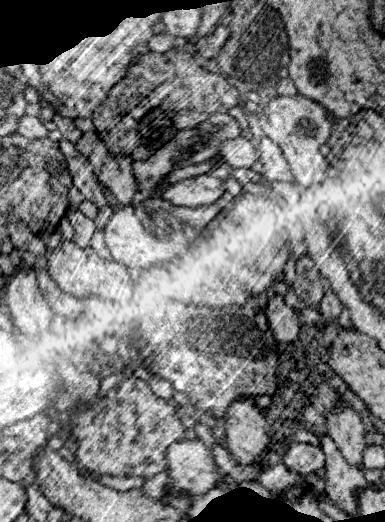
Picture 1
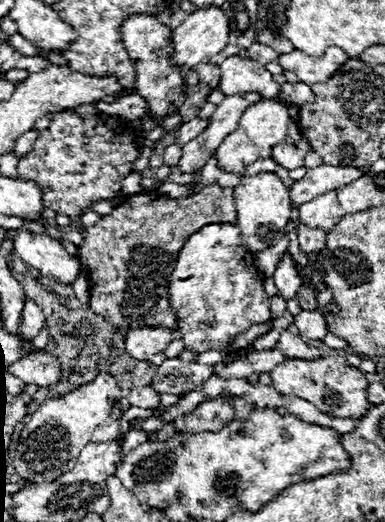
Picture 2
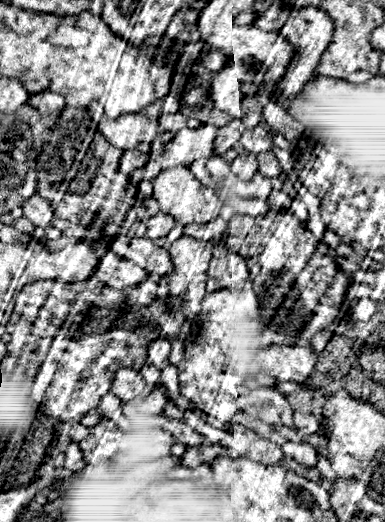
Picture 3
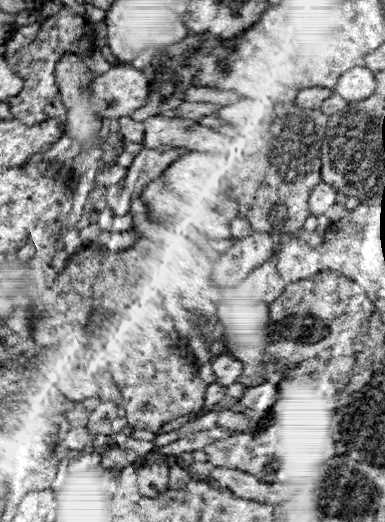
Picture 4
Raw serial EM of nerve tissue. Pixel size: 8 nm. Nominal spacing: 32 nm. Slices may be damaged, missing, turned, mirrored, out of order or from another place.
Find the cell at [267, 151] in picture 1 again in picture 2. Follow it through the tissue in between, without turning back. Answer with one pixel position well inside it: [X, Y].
[290, 344]

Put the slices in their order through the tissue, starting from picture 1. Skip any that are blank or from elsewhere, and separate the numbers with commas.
1, 2, 4, 3

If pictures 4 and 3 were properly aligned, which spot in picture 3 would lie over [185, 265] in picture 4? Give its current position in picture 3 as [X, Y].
[185, 258]

